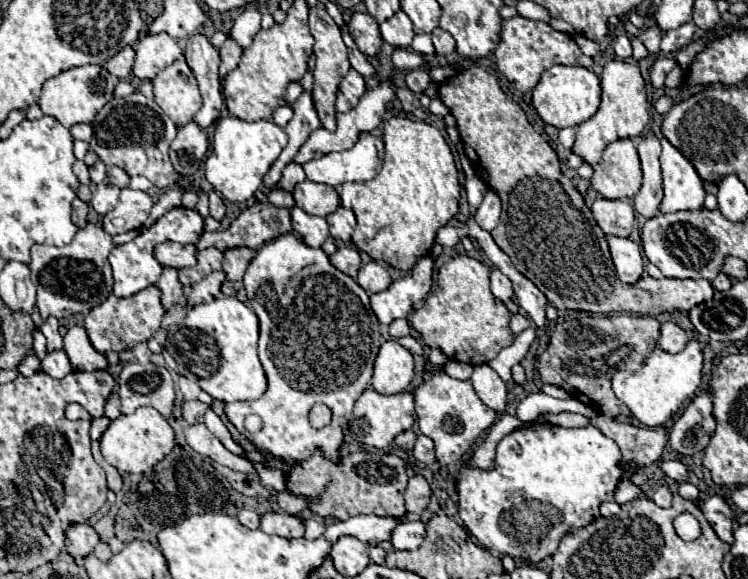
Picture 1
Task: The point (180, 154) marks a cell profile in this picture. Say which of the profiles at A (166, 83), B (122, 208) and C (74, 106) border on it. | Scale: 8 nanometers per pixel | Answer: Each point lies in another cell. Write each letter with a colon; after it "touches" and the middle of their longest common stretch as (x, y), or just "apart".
A: touches (185, 123)
B: apart
C: apart

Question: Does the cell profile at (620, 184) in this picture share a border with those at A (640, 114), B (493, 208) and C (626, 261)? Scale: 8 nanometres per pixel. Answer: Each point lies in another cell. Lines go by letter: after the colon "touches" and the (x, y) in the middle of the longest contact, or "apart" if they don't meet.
A: touches (610, 143)
B: apart
C: apart

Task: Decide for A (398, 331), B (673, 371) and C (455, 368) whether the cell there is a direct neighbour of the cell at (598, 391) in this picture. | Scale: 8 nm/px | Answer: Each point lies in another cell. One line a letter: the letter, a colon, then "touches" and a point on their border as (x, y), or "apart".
A: apart
B: touches (628, 370)
C: apart

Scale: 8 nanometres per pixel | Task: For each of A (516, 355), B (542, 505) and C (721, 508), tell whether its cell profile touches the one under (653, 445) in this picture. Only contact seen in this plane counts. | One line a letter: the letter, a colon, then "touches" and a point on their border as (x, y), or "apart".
A: apart
B: touches (601, 433)
C: apart

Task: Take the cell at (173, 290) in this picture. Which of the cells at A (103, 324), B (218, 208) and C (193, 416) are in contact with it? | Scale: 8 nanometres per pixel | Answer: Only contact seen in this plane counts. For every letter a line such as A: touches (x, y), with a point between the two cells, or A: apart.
A: touches (160, 298)
B: apart
C: apart

